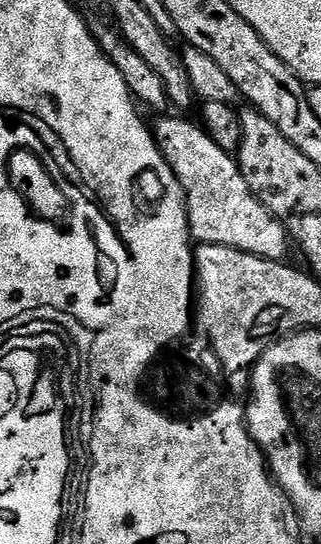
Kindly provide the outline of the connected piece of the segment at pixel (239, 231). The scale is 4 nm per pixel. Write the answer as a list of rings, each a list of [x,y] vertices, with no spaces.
[[[171,113],[164,119],[153,123],[155,144],[161,149],[165,161],[173,169],[177,181],[181,181],[183,192],[187,198],[187,220],[191,226],[192,240],[213,245],[229,245],[241,249],[245,253],[253,253],[262,259],[286,260],[287,250],[292,250],[293,243],[287,234],[287,228],[263,202],[249,189],[245,177],[241,173],[238,162],[232,152],[221,149],[217,141],[202,126],[190,123],[187,117],[179,113]]]

